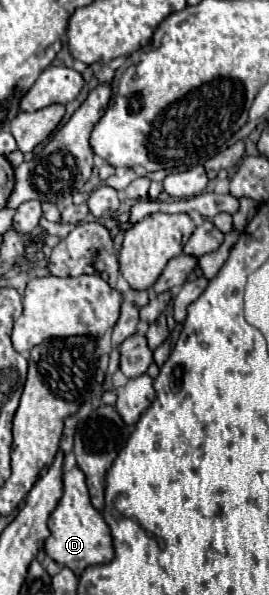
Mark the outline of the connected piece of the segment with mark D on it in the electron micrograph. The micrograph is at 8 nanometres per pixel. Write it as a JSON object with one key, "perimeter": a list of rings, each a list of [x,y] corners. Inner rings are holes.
{"perimeter":[[[79,467],[63,475],[63,497],[49,517],[49,539],[45,541],[45,553],[63,567],[69,567],[75,575],[81,575],[85,567],[109,563],[113,559],[113,543],[103,515],[91,505],[85,475]]]}

